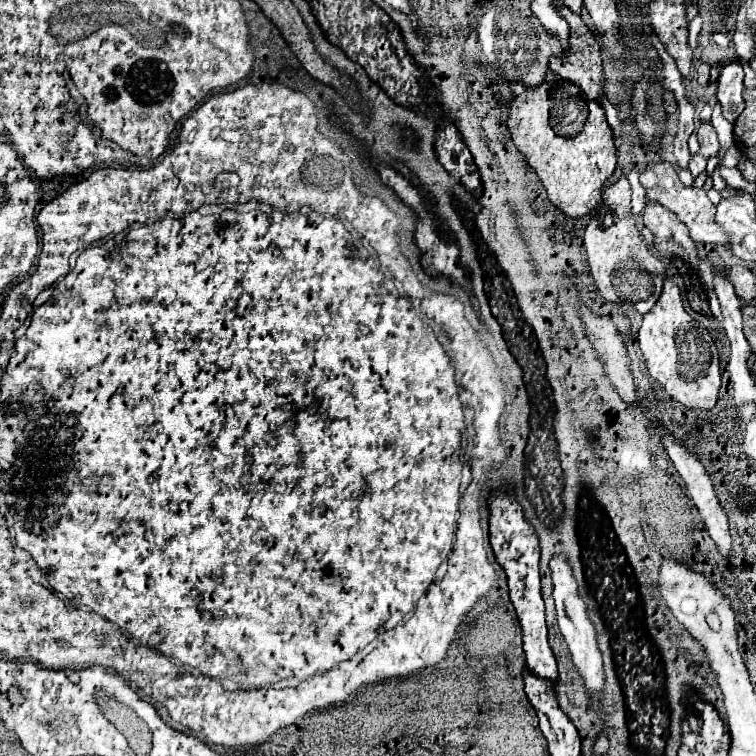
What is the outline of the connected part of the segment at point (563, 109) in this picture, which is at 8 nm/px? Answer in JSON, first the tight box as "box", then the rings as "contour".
{"box":[508,71,616,219],"contour":[[[548,71],[546,81],[540,87],[534,87],[526,91],[524,95],[512,99],[508,129],[518,151],[524,153],[526,161],[530,163],[530,167],[538,173],[540,181],[544,183],[548,191],[548,199],[566,217],[578,219],[602,207],[602,185],[614,173],[614,167],[616,167],[614,137],[612,137],[612,129],[606,123],[604,109],[596,101],[586,99],[582,91],[576,85],[572,85],[572,81],[566,81],[558,77],[556,73]]]}

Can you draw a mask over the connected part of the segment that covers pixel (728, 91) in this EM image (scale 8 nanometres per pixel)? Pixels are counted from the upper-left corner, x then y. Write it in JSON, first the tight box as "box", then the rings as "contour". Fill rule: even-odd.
{"box":[718,61,744,121],"contour":[[[738,61],[728,63],[720,77],[718,77],[718,101],[722,103],[722,115],[728,121],[736,121],[736,117],[744,111],[744,99],[742,99],[742,79],[744,79],[744,71],[742,65]]]}

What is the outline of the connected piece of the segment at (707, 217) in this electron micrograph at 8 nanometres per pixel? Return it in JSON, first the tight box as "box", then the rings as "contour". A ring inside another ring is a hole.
{"box":[640,162,726,245],"contour":[[[659,162],[652,165],[650,169],[646,169],[640,175],[640,183],[646,189],[646,197],[652,201],[662,203],[664,207],[668,207],[672,213],[678,215],[678,219],[688,227],[690,235],[694,241],[702,241],[702,243],[718,243],[718,245],[726,245],[726,235],[722,233],[722,229],[718,229],[715,222],[716,205],[708,199],[706,191],[703,188],[686,187],[679,179],[676,170],[667,162]]]}

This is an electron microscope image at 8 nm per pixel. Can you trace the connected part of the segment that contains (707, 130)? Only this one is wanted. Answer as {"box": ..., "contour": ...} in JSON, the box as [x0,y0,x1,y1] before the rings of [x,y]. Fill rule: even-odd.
{"box":[697,121,718,159],"contour":[[[700,121],[700,129],[697,131],[698,143],[700,143],[700,151],[706,159],[710,155],[718,153],[718,139],[716,139],[716,131],[712,127],[710,121]]]}

